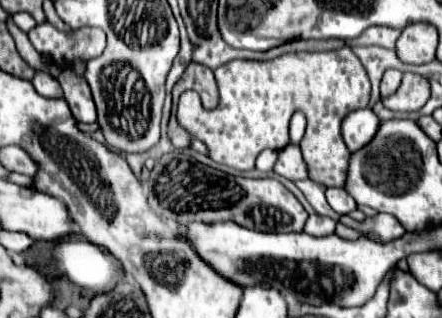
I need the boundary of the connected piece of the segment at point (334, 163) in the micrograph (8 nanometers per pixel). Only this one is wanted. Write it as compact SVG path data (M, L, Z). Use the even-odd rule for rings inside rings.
M348 46L340 48L340 50L334 50L334 52L290 52L290 54L284 54L280 58L274 58L274 60L268 60L268 62L252 62L252 60L232 60L224 66L220 66L216 70L216 82L218 82L218 88L220 88L220 102L214 110L204 110L202 104L200 104L200 98L196 98L196 92L184 92L180 96L180 102L178 102L178 122L198 140L202 140L208 150L210 150L210 158L218 164L226 164L230 168L236 168L236 170L252 170L254 168L254 162L258 158L258 154L266 148L272 150L272 124L288 124L292 114L296 110L302 110L308 118L308 128L306 128L306 134L304 134L304 140L302 140L302 154L304 154L304 160L308 164L308 170L310 170L310 178L314 182L320 182L324 186L344 186L346 182L346 174L348 174L348 162L350 162L350 154L348 154L348 148L344 144L344 138L342 138L342 118L346 118L346 114L354 112L354 110L360 110L360 108L366 108L368 102L370 102L370 82L368 82L368 74L362 66L362 62L356 58L356 54L352 50L348 50Z

